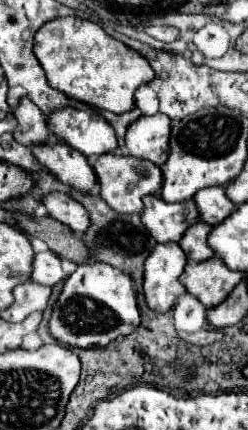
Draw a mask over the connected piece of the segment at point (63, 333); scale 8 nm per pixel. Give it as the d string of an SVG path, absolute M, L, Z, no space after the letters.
M101 262L79 264L79 268L65 280L49 320L51 336L57 342L75 348L107 346L109 342L133 332L137 326L139 310L131 278L121 270Z

